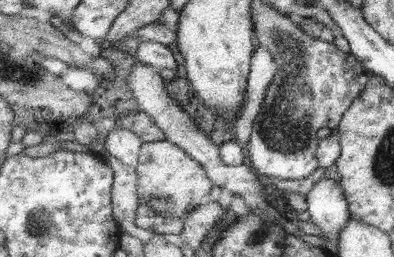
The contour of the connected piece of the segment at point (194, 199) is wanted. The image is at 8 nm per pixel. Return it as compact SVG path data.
M168 141L149 142L142 146L139 165L136 168L139 177L140 197L155 214L161 217L187 218L201 204L207 204L207 198L213 196L214 185L208 178L208 172L184 149Z

